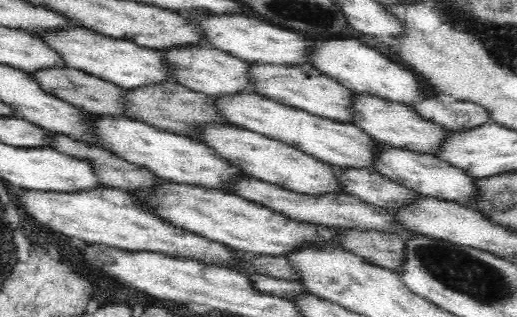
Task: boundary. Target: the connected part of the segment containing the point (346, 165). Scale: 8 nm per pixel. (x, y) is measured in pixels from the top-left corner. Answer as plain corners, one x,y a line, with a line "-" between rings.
255,92
227,94
214,97
213,101
217,104
217,109
221,111
225,121
234,127
263,134
267,138
294,146
305,154
332,165
333,168
338,166
339,169
373,170
373,162
377,160
377,150
381,148
371,135
359,129
358,126
321,118
262,97

